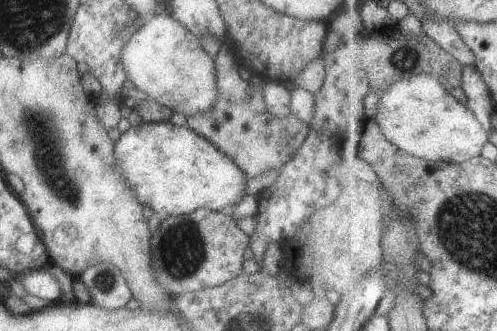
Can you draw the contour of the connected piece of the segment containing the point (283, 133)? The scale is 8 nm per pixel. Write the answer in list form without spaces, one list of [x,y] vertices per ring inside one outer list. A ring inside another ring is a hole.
[[[226,42],[220,44],[216,58],[212,61],[216,70],[216,100],[210,110],[187,116],[187,126],[228,156],[247,178],[277,170],[302,144],[309,128],[292,114],[280,118],[266,110],[261,89],[240,79],[240,64]]]

